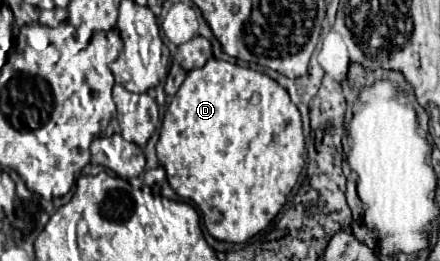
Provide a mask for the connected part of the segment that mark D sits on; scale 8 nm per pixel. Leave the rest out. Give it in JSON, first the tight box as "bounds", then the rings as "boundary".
{"bounds":[157,59,305,244],"boundary":[[[211,59],[207,61],[205,67],[189,71],[183,85],[179,87],[179,93],[175,93],[175,97],[171,99],[167,111],[165,111],[165,119],[163,119],[163,127],[159,133],[159,141],[157,141],[157,157],[159,163],[165,167],[167,171],[167,179],[169,185],[175,189],[177,195],[181,195],[183,199],[191,199],[201,215],[203,215],[203,223],[207,227],[207,231],[219,239],[233,244],[244,244],[251,240],[254,236],[263,231],[271,219],[281,211],[281,207],[287,201],[287,195],[291,193],[293,185],[297,183],[297,177],[305,165],[305,138],[302,128],[302,119],[299,115],[299,109],[291,103],[289,93],[277,83],[273,81],[269,75],[253,70],[248,66],[238,64],[236,62],[219,61],[219,59]]]}

